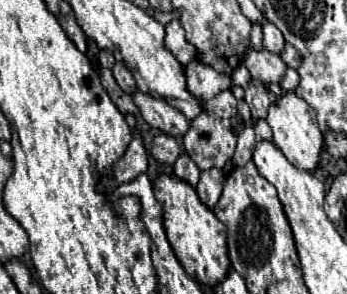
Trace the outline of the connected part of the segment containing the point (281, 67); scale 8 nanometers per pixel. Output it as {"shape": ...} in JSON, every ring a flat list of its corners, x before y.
{"shape":[[248,46,248,52,244,56,244,66,254,78,258,78,264,84,280,82,280,78,286,72,286,64,280,60,278,54,268,50,256,50,254,46]]}

